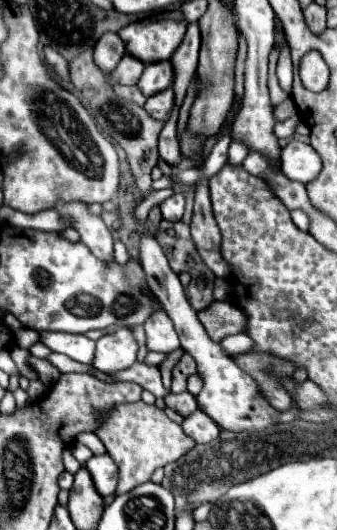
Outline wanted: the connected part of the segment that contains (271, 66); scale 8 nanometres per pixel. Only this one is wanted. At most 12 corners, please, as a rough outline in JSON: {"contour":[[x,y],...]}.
{"contour":[[274,45],[268,61],[268,91],[272,107],[288,95],[280,89],[276,77],[278,47]]}

